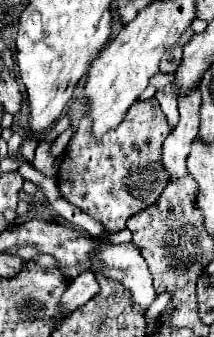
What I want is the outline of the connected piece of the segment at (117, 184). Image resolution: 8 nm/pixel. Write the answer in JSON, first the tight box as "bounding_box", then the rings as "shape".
{"bounding_box":[56,99,172,233],"shape":[[[156,99],[136,101],[120,125],[112,129],[112,133],[106,133],[100,141],[92,141],[92,133],[88,133],[88,125],[92,125],[92,121],[88,121],[88,117],[82,117],[78,131],[74,133],[74,137],[70,139],[64,151],[64,157],[56,175],[56,183],[66,201],[74,203],[92,219],[100,221],[106,231],[112,231],[112,233],[122,231],[126,221],[132,215],[148,209],[148,205],[160,199],[164,185],[168,185],[170,181],[170,173],[162,165],[162,143],[172,133],[172,127],[166,121]]]}

